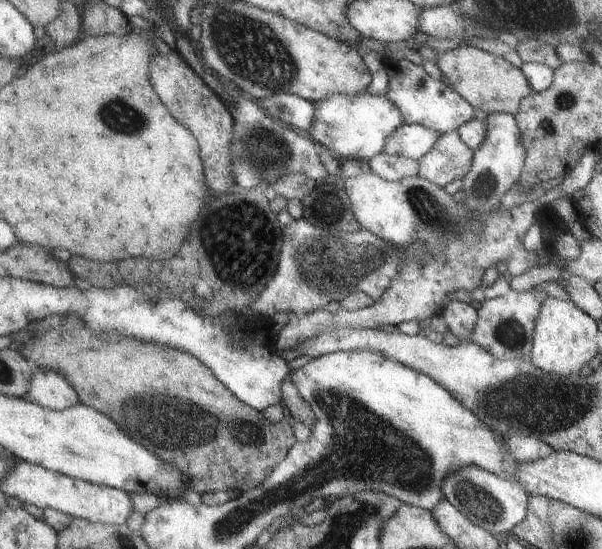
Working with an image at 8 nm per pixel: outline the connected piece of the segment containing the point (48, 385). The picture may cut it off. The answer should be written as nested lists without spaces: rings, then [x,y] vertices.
[[[40,369],[34,373],[30,391],[22,397],[52,411],[66,411],[72,405],[80,405],[80,391],[72,385],[72,379],[60,371]]]

